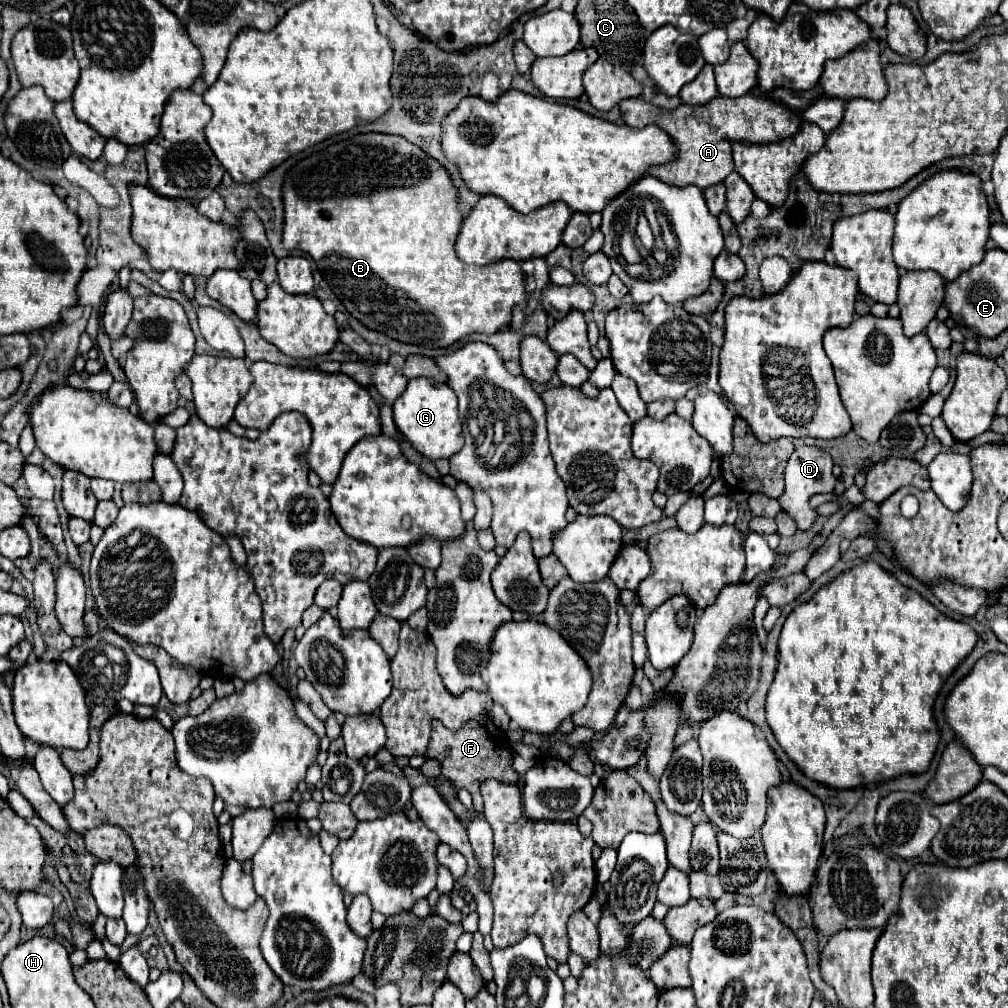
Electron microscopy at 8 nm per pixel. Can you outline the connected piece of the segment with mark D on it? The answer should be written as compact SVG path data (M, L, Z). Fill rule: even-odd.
M801 446L797 448L789 462L787 462L787 468L785 468L785 492L779 496L779 502L781 502L781 508L785 512L789 512L795 520L797 520L797 526L801 530L809 530L815 522L815 516L817 512L809 508L809 498L813 494L825 494L825 492L833 492L833 486L837 482L837 478L833 476L831 472L833 468L833 460L831 456L817 448L817 446Z

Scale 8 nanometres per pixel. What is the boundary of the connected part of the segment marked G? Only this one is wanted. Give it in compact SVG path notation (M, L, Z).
M431 378L409 380L405 392L393 404L393 420L407 442L433 462L453 456L463 446L461 422L457 416L457 396L447 384L433 382Z

